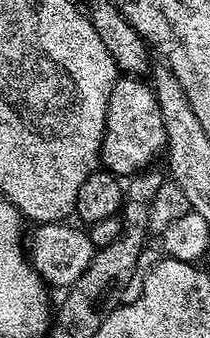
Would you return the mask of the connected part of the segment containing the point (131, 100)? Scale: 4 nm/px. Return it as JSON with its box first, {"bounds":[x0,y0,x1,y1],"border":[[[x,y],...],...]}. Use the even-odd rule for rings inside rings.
{"bounds":[99,75,165,179],"border":[[[136,75],[117,76],[108,100],[99,164],[121,179],[143,173],[159,153],[161,156],[165,152],[165,139],[162,115],[151,84]]]}

